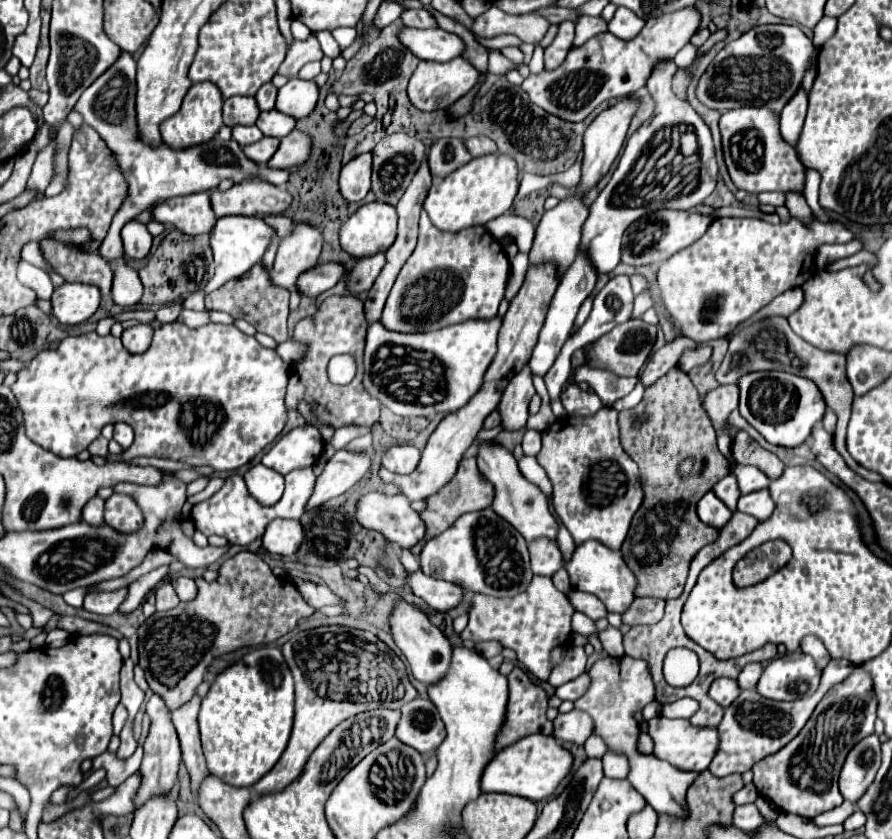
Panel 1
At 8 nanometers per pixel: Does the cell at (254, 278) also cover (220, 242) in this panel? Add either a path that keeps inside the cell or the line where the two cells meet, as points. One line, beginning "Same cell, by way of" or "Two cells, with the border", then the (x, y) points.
Two cells, with the border (205, 306), (207, 293), (212, 293), (215, 289), (219, 289), (219, 287), (228, 283), (231, 279), (240, 279), (249, 269), (252, 269), (261, 262)

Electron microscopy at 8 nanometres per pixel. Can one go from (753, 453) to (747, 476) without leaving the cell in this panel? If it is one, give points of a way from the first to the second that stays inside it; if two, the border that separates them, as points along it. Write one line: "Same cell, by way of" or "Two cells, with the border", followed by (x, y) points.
Two cells, with the border (736, 464), (757, 467), (770, 480)

